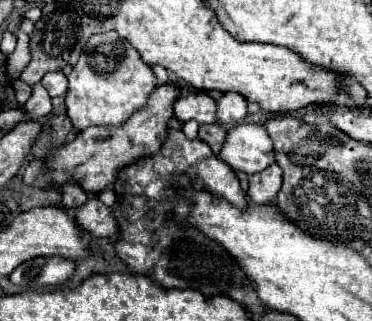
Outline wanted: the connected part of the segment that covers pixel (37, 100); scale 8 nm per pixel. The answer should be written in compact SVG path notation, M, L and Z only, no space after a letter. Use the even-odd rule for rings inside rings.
M36 84L32 88L34 90L32 90L30 100L22 106L24 112L26 112L24 120L38 120L40 116L46 116L52 110L52 102L50 102L50 96L48 96L46 88L42 84Z

